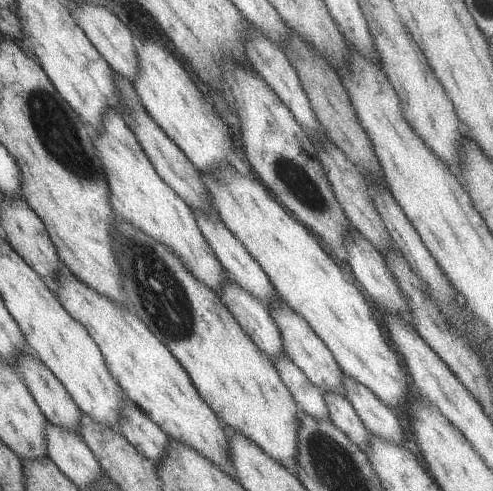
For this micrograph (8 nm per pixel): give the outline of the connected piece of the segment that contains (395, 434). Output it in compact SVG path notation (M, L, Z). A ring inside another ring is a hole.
M348 375L343 376L343 392L370 433L400 445L406 427L401 428L398 416L389 406Z

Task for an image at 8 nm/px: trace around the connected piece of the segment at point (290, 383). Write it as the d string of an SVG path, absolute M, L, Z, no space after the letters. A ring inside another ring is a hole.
M278 355L273 362L282 382L288 387L296 401L298 413L308 413L317 419L328 419L329 414L321 390L312 384L308 377L287 355Z

